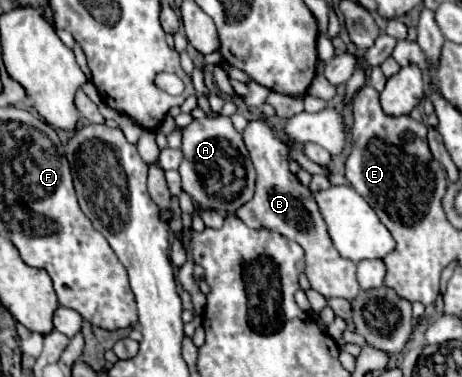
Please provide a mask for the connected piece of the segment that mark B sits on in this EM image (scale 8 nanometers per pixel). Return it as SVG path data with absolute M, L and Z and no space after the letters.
M262 120L248 122L248 128L244 130L244 142L254 162L258 180L256 180L254 198L236 212L238 218L250 228L266 228L286 236L288 240L298 242L304 248L304 258L306 258L304 272L310 280L310 286L316 292L320 292L324 298L334 298L334 296L346 300L356 298L360 290L356 280L356 264L348 262L348 258L342 258L338 250L332 246L332 240L326 232L326 224L320 216L316 200L312 198L312 192L304 188L300 180L288 170L286 144L280 142Z

